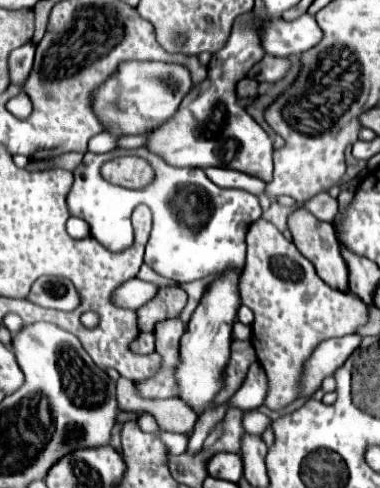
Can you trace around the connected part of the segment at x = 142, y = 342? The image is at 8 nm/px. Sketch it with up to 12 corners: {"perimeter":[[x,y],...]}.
{"perimeter":[[139,334],[131,350],[151,354],[155,350],[153,334]]}

